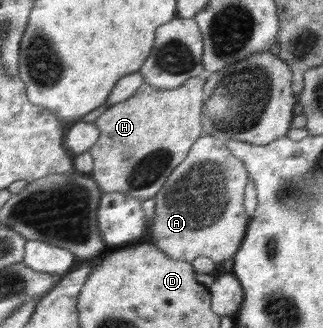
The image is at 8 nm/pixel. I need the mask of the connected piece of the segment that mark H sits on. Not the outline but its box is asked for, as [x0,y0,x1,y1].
[88,75,206,200]

